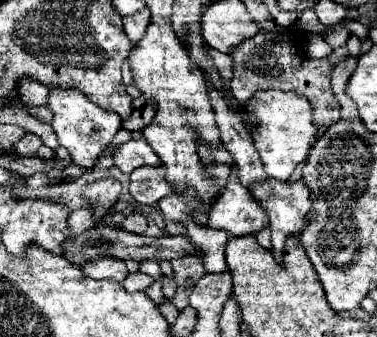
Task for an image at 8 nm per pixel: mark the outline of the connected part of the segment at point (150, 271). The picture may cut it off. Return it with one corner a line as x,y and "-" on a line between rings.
144,260
139,263
139,270
151,276
154,280
159,279
162,276
162,272
159,264
154,260

